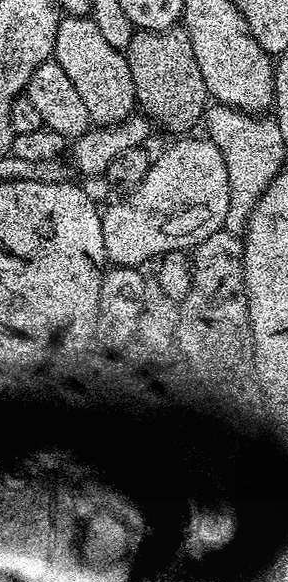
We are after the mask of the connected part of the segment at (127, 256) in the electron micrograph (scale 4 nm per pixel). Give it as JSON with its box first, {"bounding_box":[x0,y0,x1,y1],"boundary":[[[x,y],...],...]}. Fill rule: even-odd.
{"bounding_box":[102,135,230,267],"boundary":[[[195,135],[176,140],[179,141],[176,145],[169,146],[160,157],[156,156],[145,179],[141,179],[139,185],[128,188],[124,192],[127,194],[120,201],[115,201],[108,209],[102,210],[105,251],[112,266],[130,263],[139,267],[144,264],[142,261],[154,262],[175,249],[194,250],[196,245],[209,239],[209,235],[227,225],[230,189],[229,171],[223,153],[206,136],[191,136]]]}

